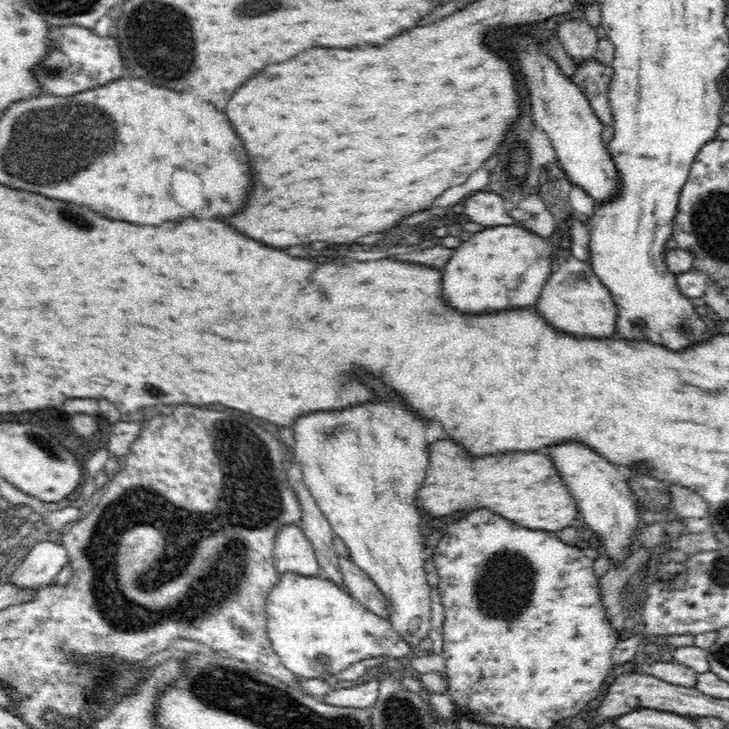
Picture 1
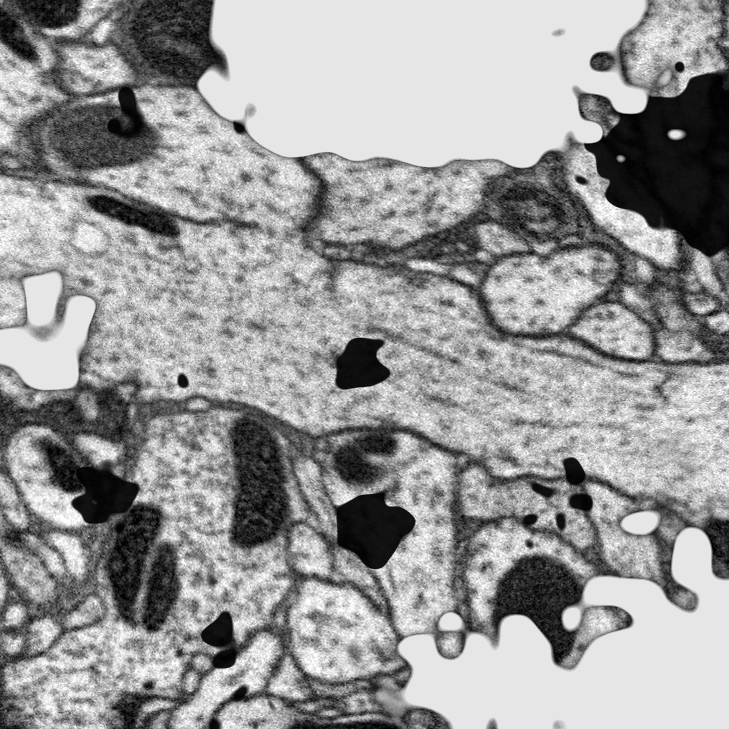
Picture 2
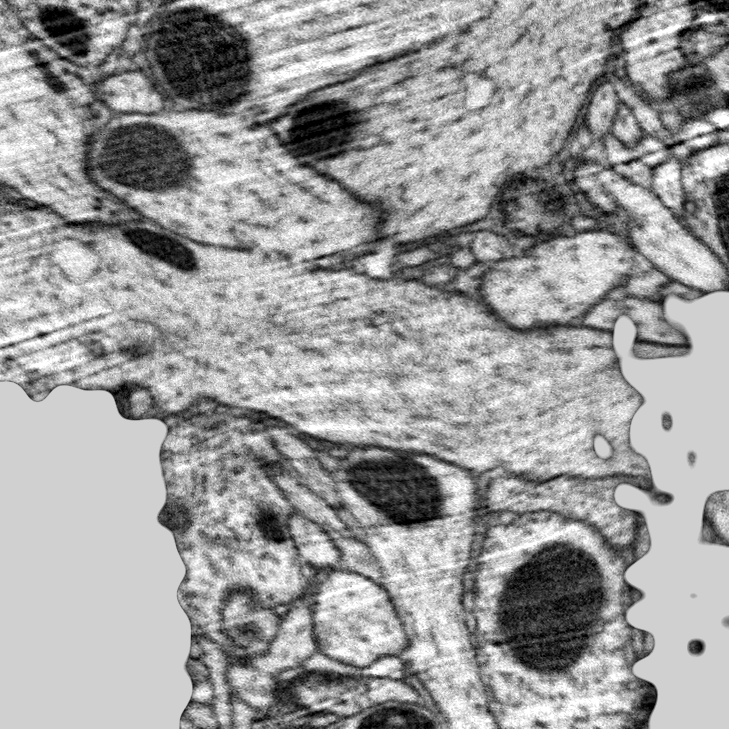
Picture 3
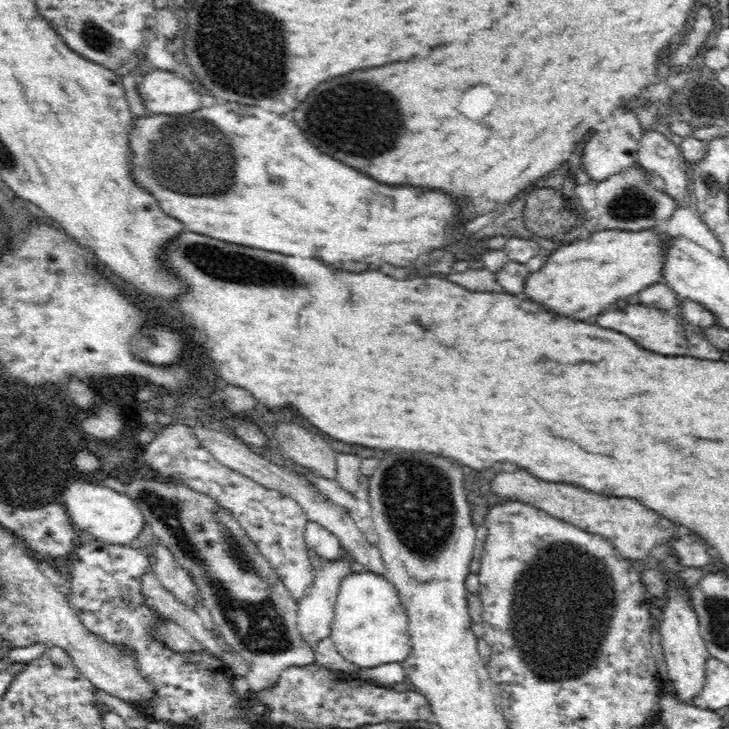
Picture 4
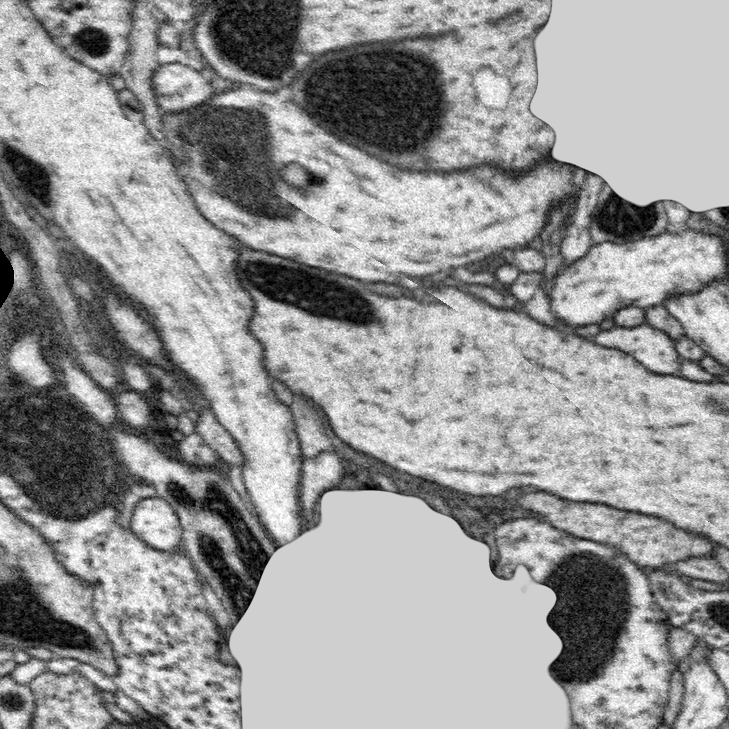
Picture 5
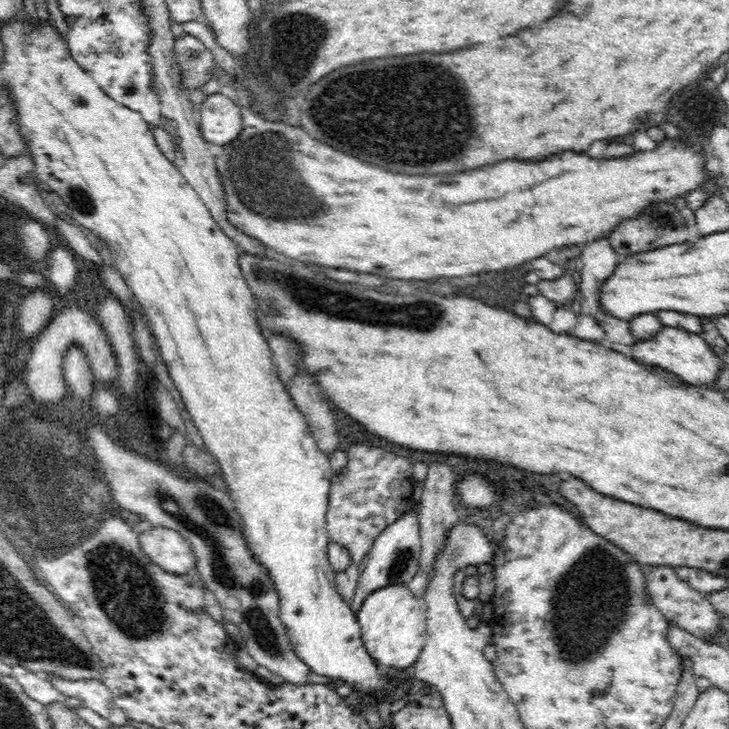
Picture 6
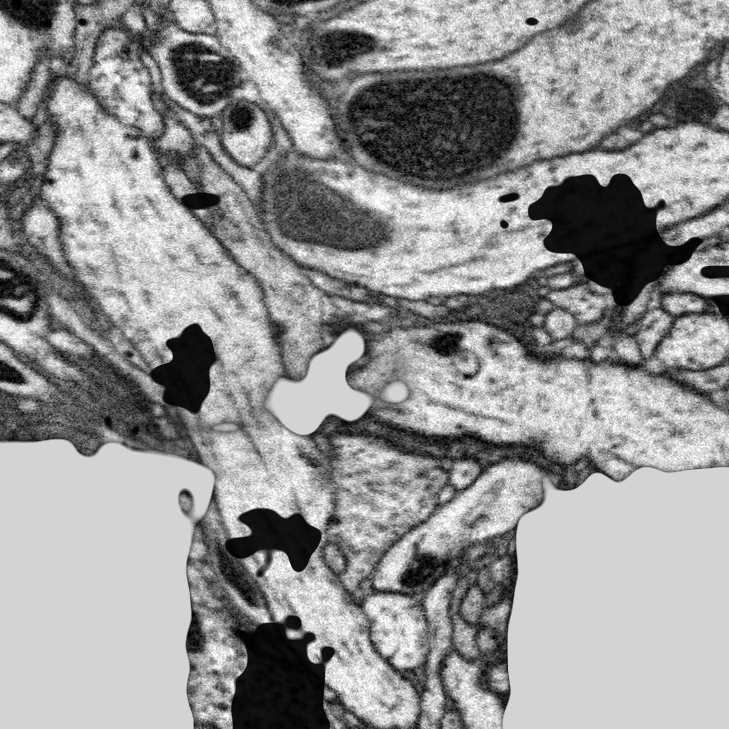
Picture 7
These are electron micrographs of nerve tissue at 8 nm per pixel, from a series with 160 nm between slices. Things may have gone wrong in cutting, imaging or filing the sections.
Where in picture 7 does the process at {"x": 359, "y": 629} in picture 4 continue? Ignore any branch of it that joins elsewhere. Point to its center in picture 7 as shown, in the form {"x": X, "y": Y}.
{"x": 399, "y": 629}

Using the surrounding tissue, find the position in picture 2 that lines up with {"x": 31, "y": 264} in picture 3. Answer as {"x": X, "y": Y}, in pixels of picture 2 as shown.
{"x": 63, "y": 253}

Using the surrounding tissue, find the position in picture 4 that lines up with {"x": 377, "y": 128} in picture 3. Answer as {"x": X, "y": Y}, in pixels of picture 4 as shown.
{"x": 371, "y": 123}

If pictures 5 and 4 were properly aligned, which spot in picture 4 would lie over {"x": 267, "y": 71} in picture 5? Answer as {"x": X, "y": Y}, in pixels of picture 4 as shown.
{"x": 281, "y": 95}

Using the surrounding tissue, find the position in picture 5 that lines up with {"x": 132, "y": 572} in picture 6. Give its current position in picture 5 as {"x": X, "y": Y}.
{"x": 149, "y": 557}

